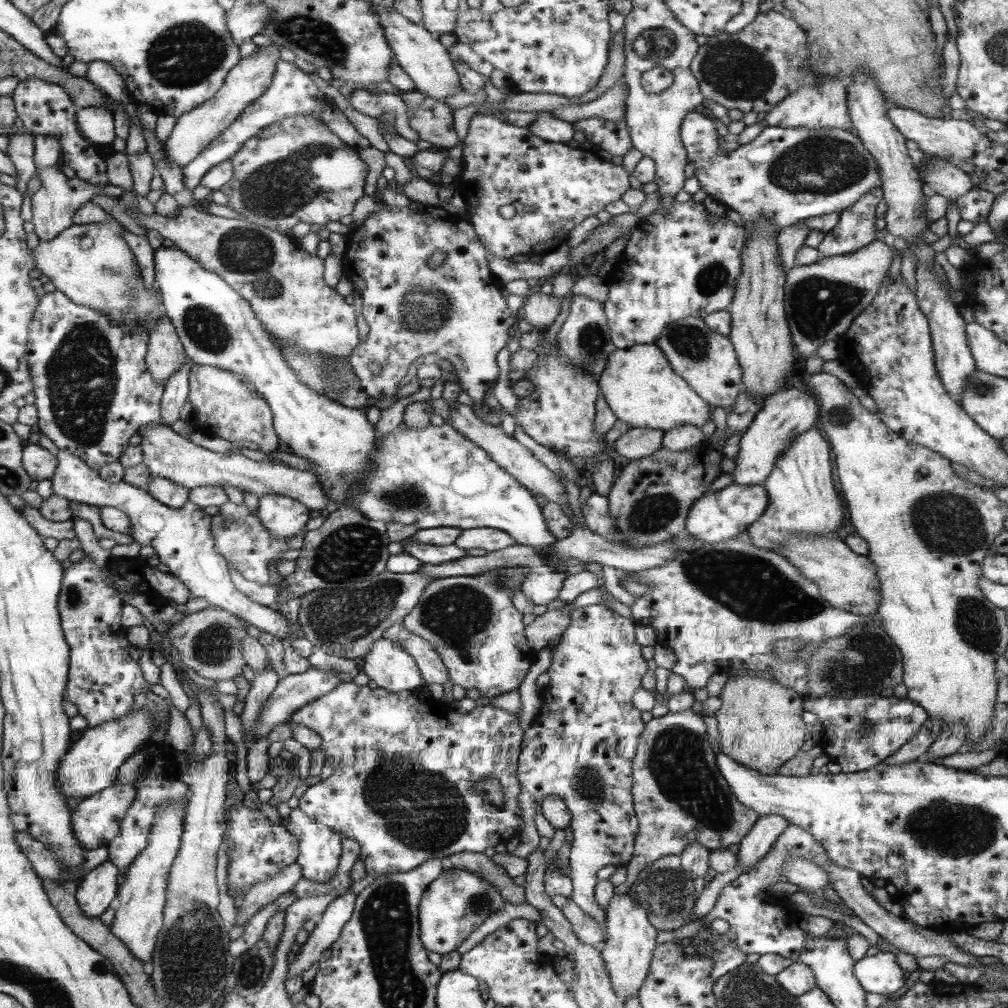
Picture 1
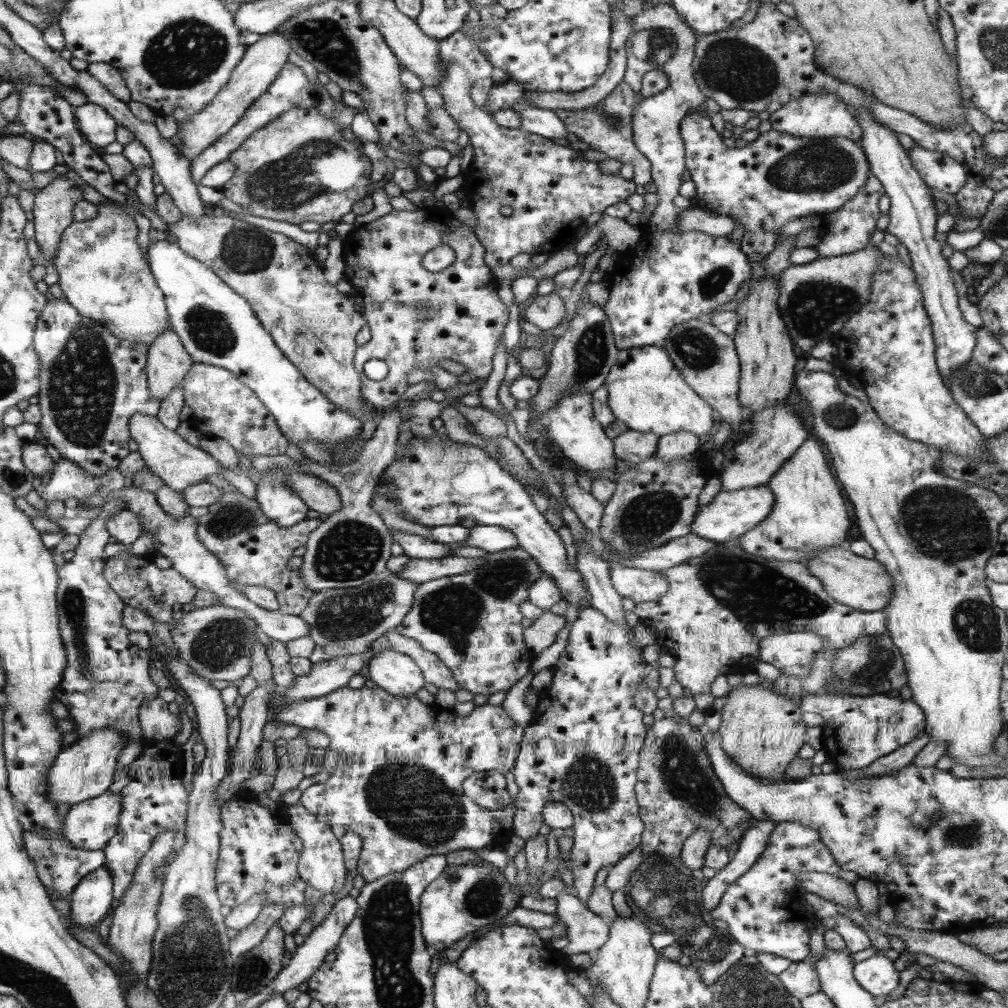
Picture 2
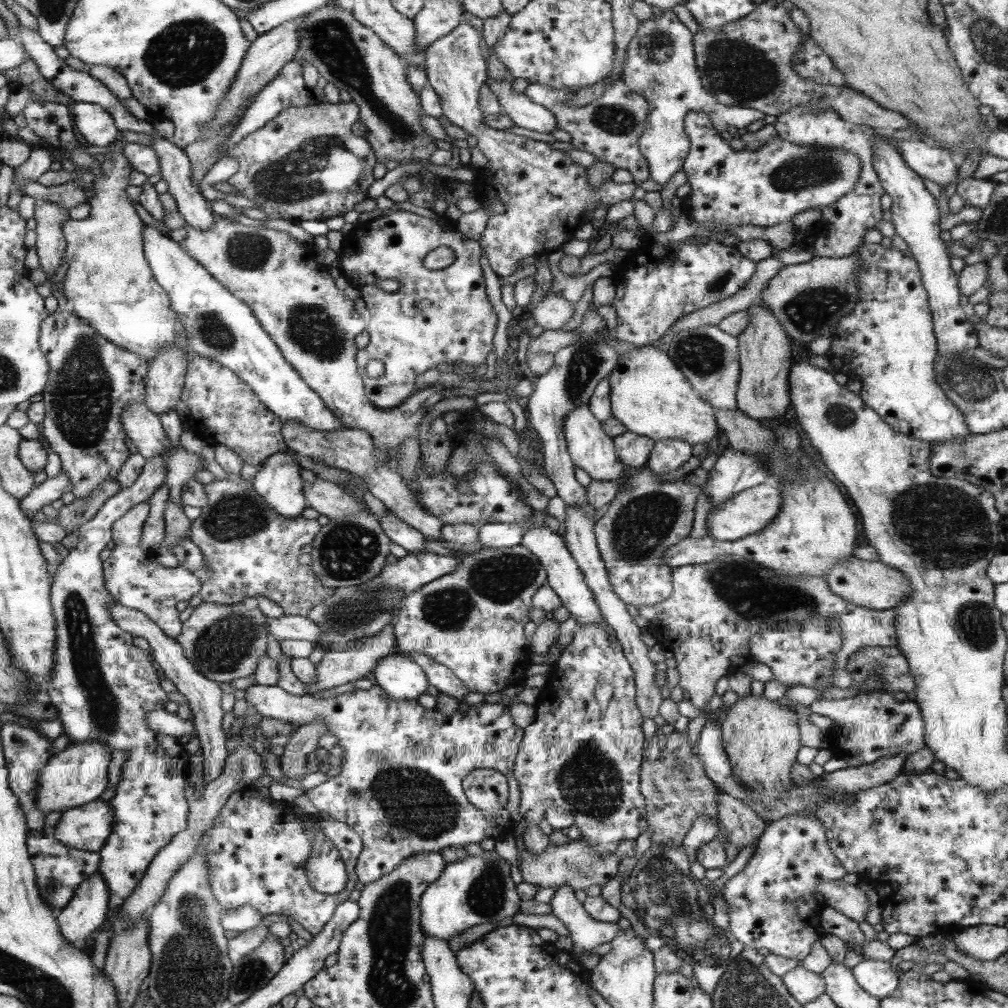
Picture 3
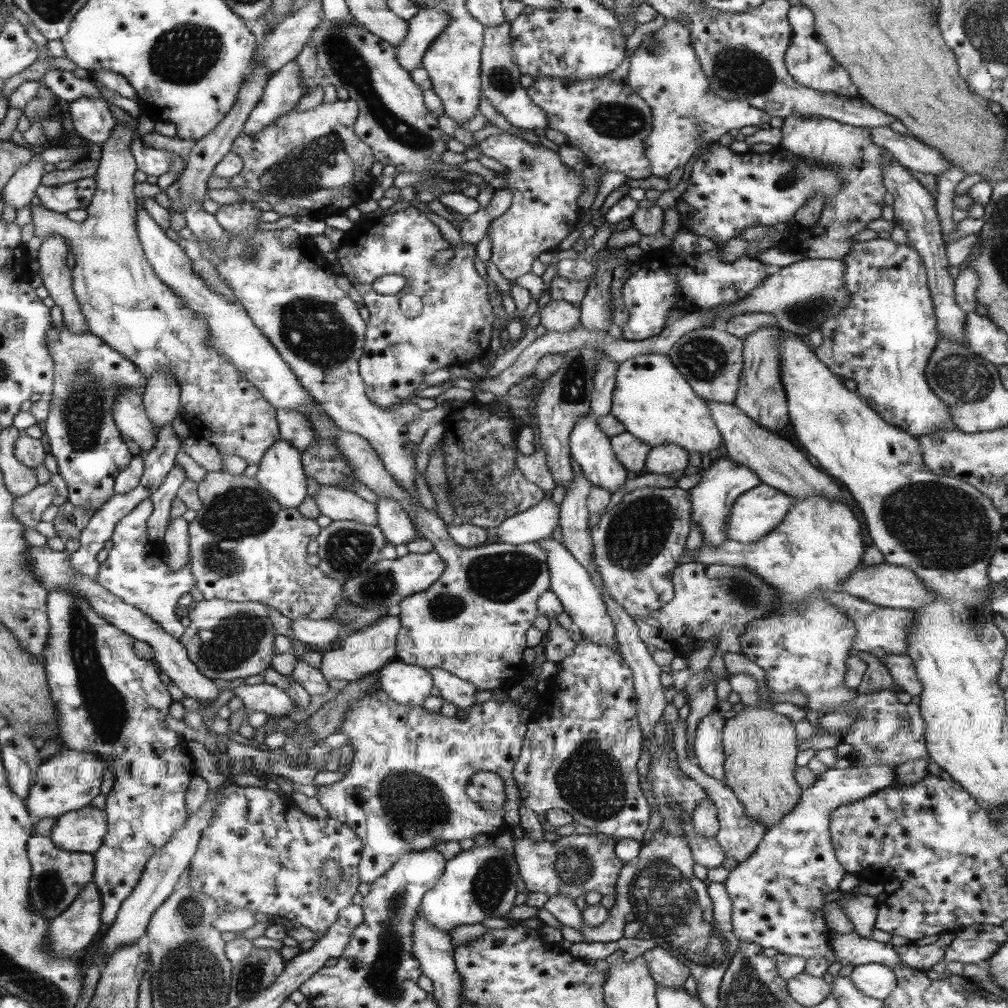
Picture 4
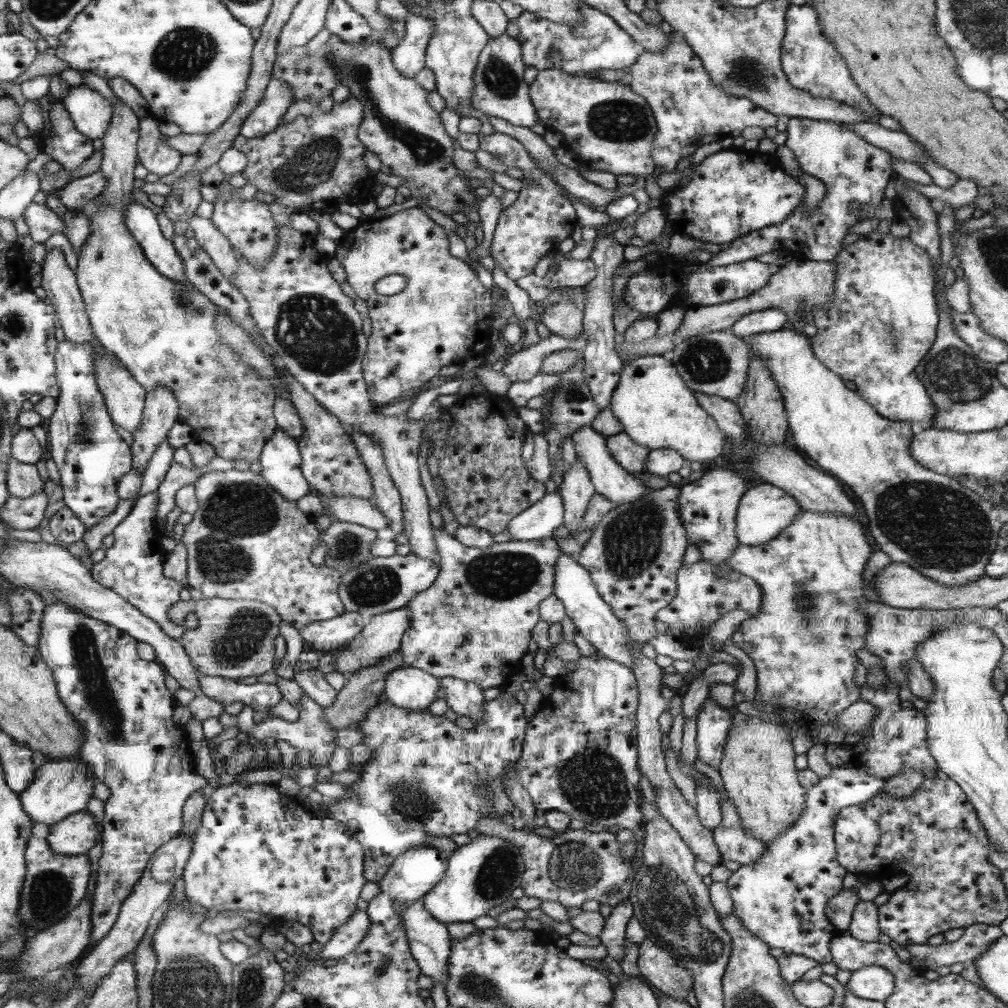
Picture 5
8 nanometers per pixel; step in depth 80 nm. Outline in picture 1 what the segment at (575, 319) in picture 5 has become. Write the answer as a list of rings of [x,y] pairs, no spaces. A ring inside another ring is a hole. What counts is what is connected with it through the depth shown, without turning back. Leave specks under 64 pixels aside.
[[[532,292],[522,306],[523,319],[539,330],[547,330],[560,314],[561,301],[557,296]]]

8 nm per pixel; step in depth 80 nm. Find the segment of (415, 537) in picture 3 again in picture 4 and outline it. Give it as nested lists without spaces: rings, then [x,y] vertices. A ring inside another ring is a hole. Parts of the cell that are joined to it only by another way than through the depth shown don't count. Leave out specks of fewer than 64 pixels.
[[[378,497],[377,515],[377,527],[393,545],[406,545],[412,538],[418,537],[414,523],[396,500]]]

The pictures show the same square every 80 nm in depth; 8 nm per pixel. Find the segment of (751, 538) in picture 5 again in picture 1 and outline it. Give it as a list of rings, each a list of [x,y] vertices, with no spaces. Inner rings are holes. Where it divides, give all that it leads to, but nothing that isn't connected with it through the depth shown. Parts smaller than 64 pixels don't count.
[[[734,483],[716,492],[706,492],[690,507],[686,530],[704,543],[724,542],[747,530],[747,527],[764,514],[768,503],[768,494],[762,485],[743,486]]]

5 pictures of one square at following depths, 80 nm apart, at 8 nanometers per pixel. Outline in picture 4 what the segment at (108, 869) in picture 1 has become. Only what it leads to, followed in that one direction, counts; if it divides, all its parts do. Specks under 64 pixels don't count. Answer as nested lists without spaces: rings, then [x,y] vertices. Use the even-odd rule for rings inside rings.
[[[91,881],[70,909],[50,921],[48,949],[58,957],[71,957],[90,946],[102,928],[102,901],[96,883]]]

